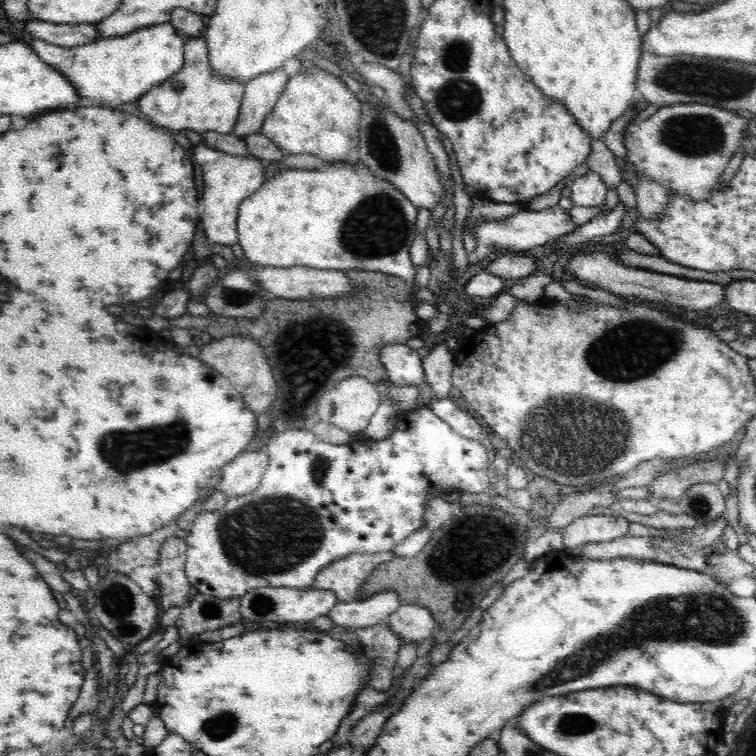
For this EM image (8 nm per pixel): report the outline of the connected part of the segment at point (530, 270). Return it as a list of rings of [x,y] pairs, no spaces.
[[[527,252],[522,254],[506,254],[492,259],[485,268],[485,272],[491,272],[502,280],[522,279],[534,274],[536,258],[529,257]]]

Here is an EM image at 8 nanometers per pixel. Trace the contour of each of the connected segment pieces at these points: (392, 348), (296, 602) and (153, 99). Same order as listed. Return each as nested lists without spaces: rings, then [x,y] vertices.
[[[387,344],[381,350],[380,361],[394,385],[426,386],[423,360],[418,352],[407,344]]]
[[[263,587],[250,590],[241,597],[241,615],[243,621],[258,624],[306,625],[311,624],[320,616],[328,616],[332,606],[338,602],[338,597],[332,591],[324,589],[296,589],[288,587]]]
[[[197,36],[185,44],[184,66],[171,79],[150,88],[134,104],[145,120],[172,134],[184,134],[184,130],[230,134],[239,120],[244,92],[244,83],[224,80],[215,73],[208,58],[207,39]]]

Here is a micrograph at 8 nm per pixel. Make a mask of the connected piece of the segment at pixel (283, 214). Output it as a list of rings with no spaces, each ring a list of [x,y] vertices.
[[[346,162],[325,163],[321,169],[301,170],[288,169],[280,172],[267,180],[252,196],[244,199],[238,209],[237,231],[240,246],[243,248],[243,254],[248,258],[248,262],[253,264],[253,268],[258,266],[268,266],[274,268],[290,267],[314,267],[314,268],[334,268],[334,270],[366,270],[372,272],[383,272],[387,275],[400,277],[411,286],[414,283],[416,274],[415,265],[410,259],[410,246],[416,238],[416,222],[419,208],[416,208],[393,184],[387,180],[374,176],[369,172],[359,172],[354,169],[354,165],[348,165]]]

